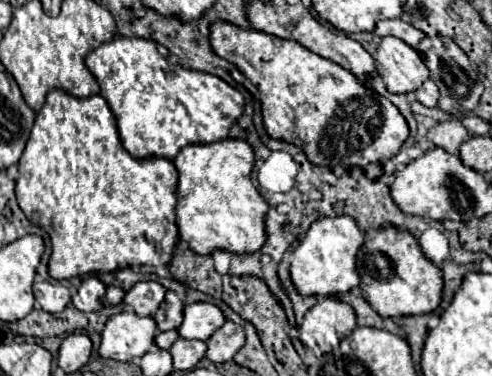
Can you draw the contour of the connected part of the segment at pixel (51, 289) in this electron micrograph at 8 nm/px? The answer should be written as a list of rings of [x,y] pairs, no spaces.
[[[36,279],[33,284],[33,296],[37,306],[45,312],[61,312],[71,302],[71,290],[60,282]]]

